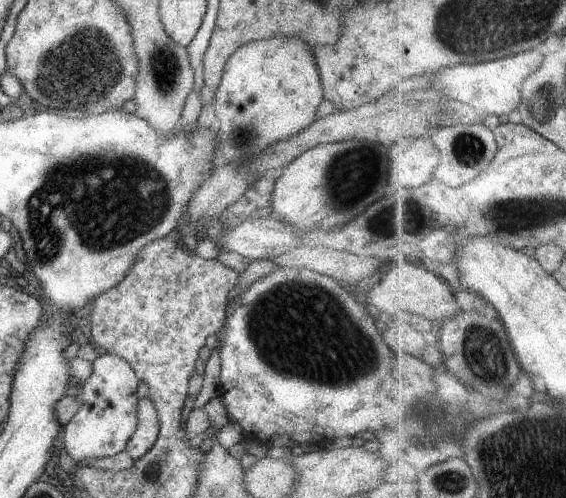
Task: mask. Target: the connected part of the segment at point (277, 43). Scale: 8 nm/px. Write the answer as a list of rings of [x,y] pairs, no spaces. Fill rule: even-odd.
[[[271,36],[269,39],[253,40],[237,47],[235,51],[226,59],[221,79],[218,86],[214,90],[214,123],[216,127],[216,136],[218,137],[218,146],[216,149],[215,157],[219,162],[228,164],[228,161],[236,159],[244,159],[255,157],[260,155],[260,151],[263,151],[268,145],[276,143],[276,141],[285,141],[289,136],[292,136],[295,132],[300,132],[306,125],[309,125],[316,119],[315,112],[319,103],[322,102],[322,87],[320,84],[320,77],[314,60],[314,53],[310,45],[301,38],[295,36]]]

